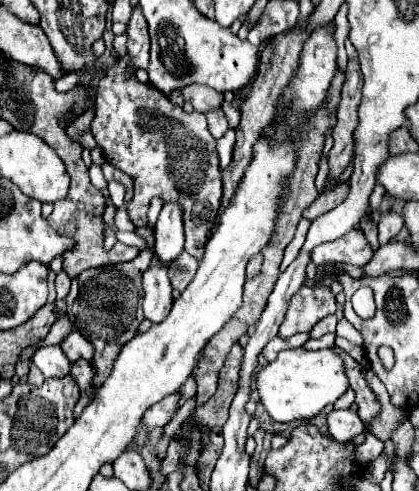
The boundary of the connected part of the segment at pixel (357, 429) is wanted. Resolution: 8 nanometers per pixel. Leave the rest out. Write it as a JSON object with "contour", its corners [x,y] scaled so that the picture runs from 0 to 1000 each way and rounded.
{"contour":[[[797,833],[797,837],[788,837],[778,845],[778,862],[783,862],[788,886],[811,902],[845,898],[854,886],[869,882],[869,862],[859,857],[854,841],[840,837],[840,833]]]}

